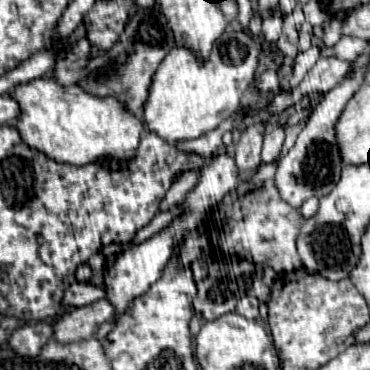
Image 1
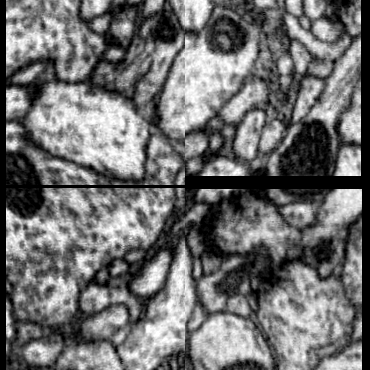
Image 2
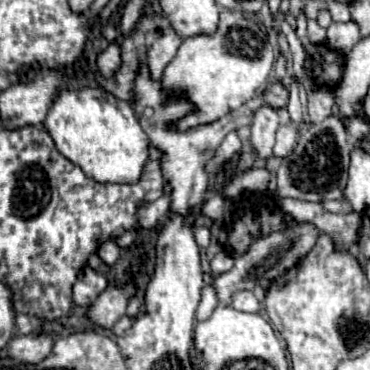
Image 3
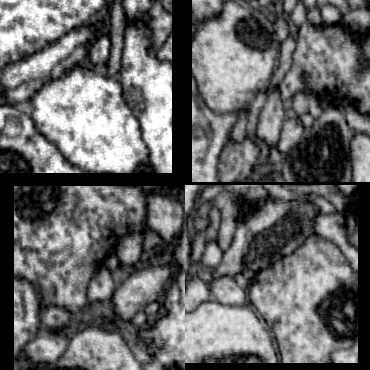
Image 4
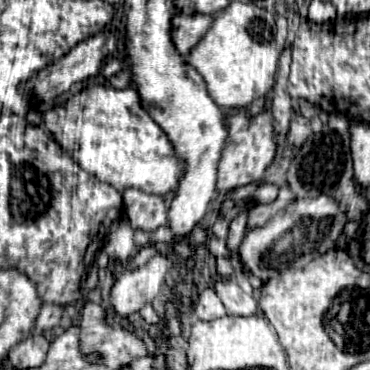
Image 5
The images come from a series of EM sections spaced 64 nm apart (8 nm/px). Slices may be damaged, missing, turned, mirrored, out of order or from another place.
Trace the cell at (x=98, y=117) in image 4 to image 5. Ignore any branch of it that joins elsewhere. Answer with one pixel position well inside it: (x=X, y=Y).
(x=102, y=128)

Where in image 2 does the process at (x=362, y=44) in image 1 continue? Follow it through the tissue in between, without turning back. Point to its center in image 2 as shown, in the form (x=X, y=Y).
(x=321, y=50)

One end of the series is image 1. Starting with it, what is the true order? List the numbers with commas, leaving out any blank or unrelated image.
1, 2, 3, 4, 5

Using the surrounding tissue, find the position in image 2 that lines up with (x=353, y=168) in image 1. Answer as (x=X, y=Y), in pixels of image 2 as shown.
(x=345, y=157)

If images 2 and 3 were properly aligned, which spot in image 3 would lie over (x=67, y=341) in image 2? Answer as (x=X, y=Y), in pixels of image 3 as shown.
(x=56, y=335)

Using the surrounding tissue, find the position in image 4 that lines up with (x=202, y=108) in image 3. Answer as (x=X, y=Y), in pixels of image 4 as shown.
(x=206, y=106)

